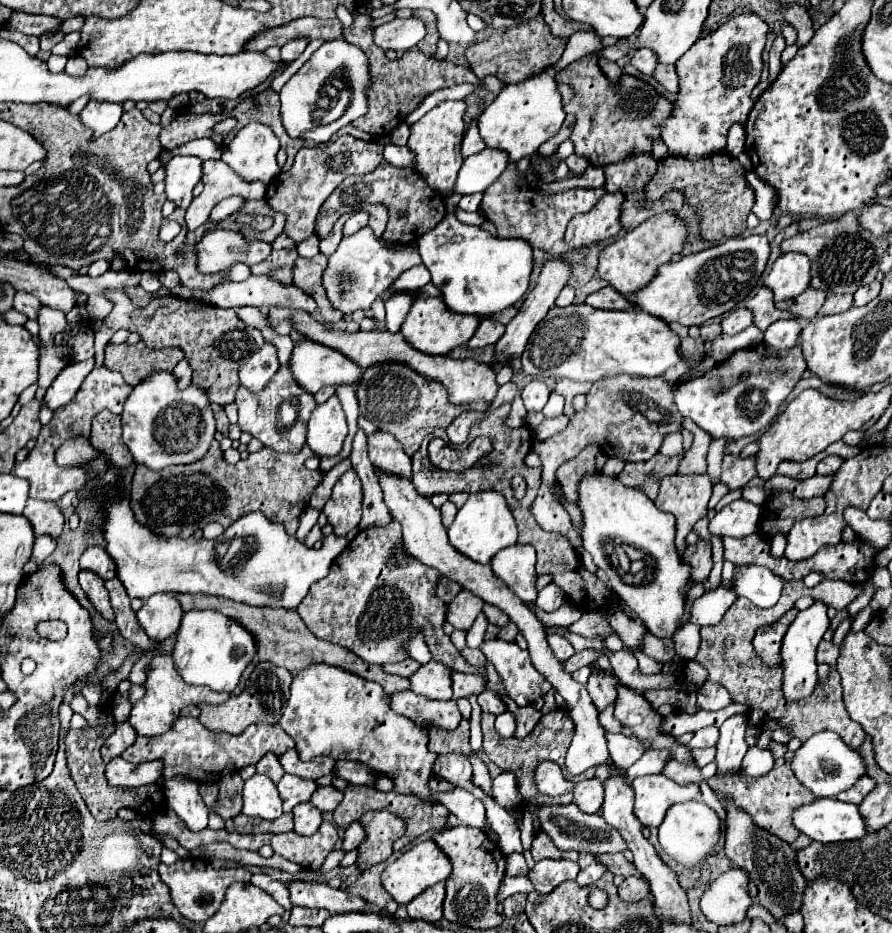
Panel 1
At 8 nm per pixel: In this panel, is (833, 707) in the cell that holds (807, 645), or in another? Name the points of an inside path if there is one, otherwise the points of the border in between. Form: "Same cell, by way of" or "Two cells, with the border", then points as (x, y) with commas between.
Two cells, with the border (780, 666), (782, 667), (782, 692), (788, 702), (805, 700), (809, 695), (813, 694), (820, 680)

